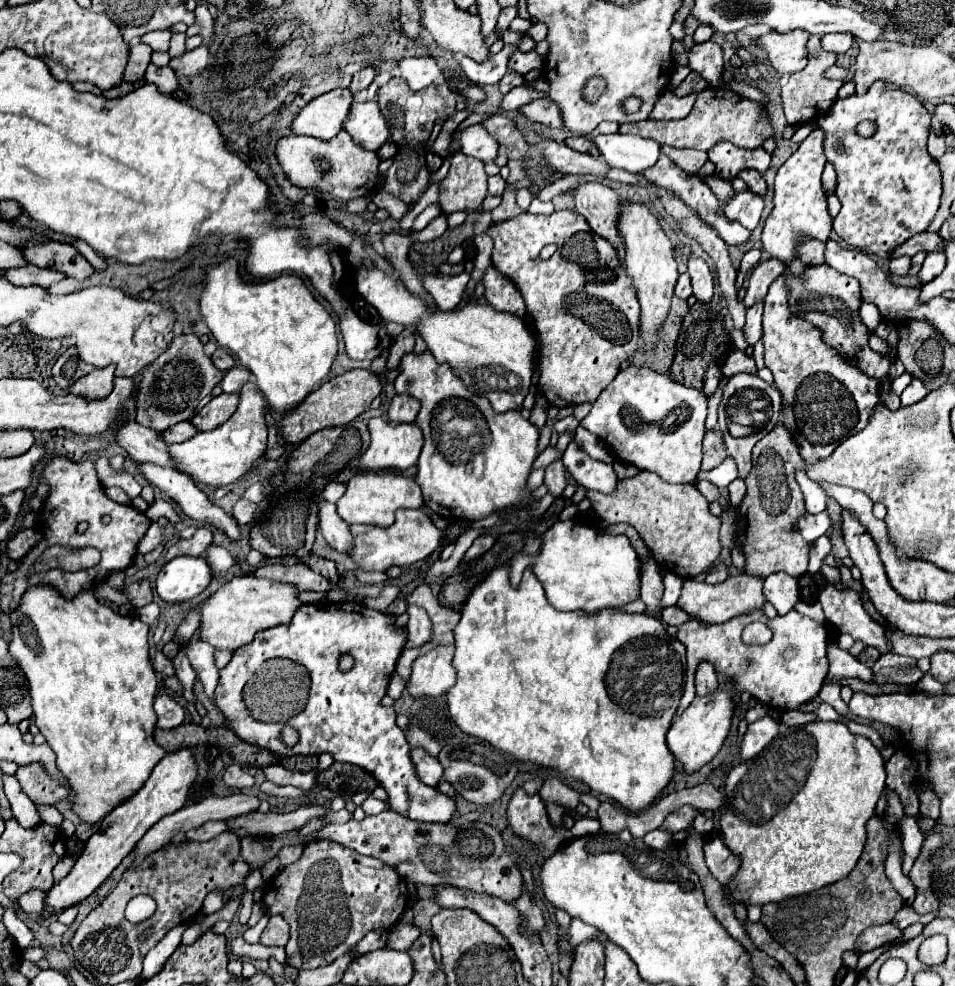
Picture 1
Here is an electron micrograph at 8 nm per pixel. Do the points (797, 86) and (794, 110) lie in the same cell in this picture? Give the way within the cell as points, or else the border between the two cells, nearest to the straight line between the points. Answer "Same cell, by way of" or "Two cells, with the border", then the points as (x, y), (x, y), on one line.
Same cell, by way of (800, 98)

